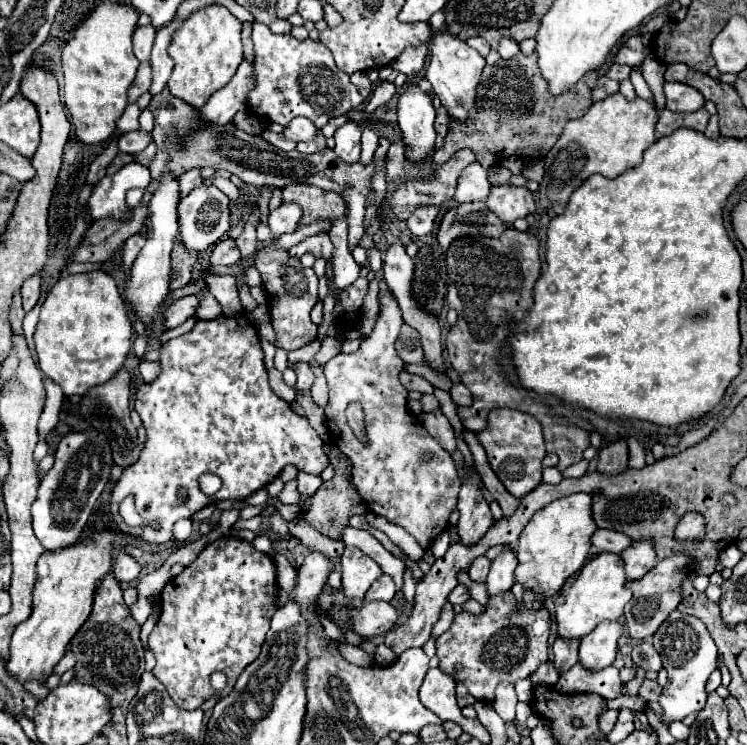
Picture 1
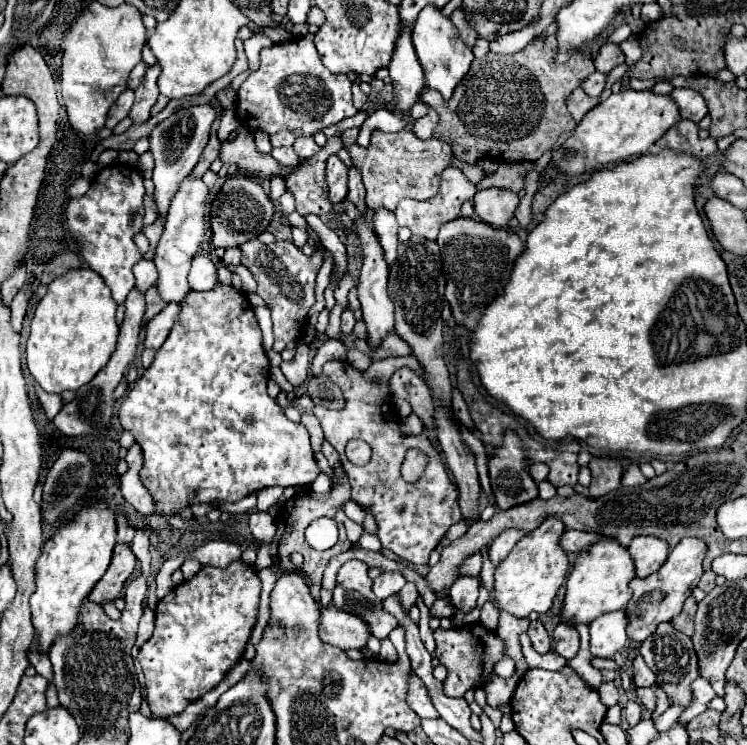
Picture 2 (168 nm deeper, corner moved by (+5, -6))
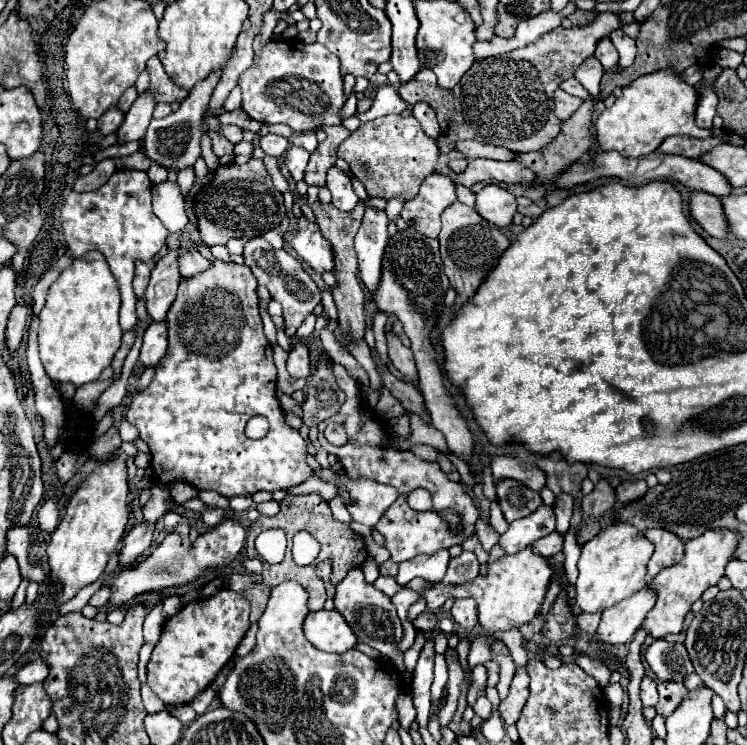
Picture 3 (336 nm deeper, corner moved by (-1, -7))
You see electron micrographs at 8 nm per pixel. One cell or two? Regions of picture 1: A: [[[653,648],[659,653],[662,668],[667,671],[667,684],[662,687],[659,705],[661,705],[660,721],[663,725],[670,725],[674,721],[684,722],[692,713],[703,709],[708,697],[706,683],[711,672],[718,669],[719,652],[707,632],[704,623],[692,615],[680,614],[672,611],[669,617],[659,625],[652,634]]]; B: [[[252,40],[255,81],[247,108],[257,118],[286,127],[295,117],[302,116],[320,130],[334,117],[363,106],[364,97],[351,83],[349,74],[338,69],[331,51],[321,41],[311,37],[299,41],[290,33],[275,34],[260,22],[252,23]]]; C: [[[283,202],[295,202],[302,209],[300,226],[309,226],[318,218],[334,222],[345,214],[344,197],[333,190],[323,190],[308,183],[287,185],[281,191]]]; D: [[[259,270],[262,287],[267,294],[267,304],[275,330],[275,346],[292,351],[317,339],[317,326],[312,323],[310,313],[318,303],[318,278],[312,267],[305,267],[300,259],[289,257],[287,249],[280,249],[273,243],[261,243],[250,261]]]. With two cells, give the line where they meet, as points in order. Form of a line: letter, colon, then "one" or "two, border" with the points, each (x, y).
A: one
B: one
C: one
D: one

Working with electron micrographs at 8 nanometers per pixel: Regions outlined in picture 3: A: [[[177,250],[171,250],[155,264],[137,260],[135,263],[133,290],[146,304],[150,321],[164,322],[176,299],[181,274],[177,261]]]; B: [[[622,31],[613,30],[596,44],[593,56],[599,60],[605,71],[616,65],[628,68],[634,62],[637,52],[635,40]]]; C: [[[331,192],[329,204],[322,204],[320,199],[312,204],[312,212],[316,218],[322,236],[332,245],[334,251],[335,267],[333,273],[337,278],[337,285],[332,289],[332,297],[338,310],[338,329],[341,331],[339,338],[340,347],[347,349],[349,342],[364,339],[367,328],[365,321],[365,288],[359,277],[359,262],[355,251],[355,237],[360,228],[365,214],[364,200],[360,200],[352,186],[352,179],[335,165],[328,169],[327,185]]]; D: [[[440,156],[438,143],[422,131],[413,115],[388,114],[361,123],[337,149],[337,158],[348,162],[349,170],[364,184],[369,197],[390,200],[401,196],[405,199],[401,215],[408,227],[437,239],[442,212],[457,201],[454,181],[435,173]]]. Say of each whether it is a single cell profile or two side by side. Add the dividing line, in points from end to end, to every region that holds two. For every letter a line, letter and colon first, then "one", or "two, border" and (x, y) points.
A: two, border (152, 264), (147, 285), (143, 291), (143, 298)
B: two, border (609, 36), (618, 55), (618, 64)
C: two, border (359, 199), (352, 210), (348, 212), (338, 209), (331, 201)
D: two, border (434, 173), (429, 174), (419, 185), (417, 192), (405, 201)

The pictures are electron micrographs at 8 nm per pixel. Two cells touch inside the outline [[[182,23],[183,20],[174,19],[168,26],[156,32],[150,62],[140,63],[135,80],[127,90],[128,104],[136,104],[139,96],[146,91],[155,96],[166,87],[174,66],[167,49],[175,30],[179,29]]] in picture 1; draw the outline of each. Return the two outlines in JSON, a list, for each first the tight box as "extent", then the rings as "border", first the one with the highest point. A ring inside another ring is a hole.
[{"extent":[148,19,183,96],"border":[[[174,19],[168,26],[156,32],[152,55],[150,57],[152,78],[151,86],[148,90],[153,96],[163,91],[172,73],[174,62],[171,56],[169,56],[167,49],[169,44],[171,44],[171,37],[175,33],[175,30],[179,29],[182,23],[183,20]]]},{"extent":[127,62,152,104],"border":[[[150,62],[140,63],[135,80],[132,81],[130,89],[127,90],[128,104],[136,104],[140,95],[143,95],[151,86],[152,70]]]}]

